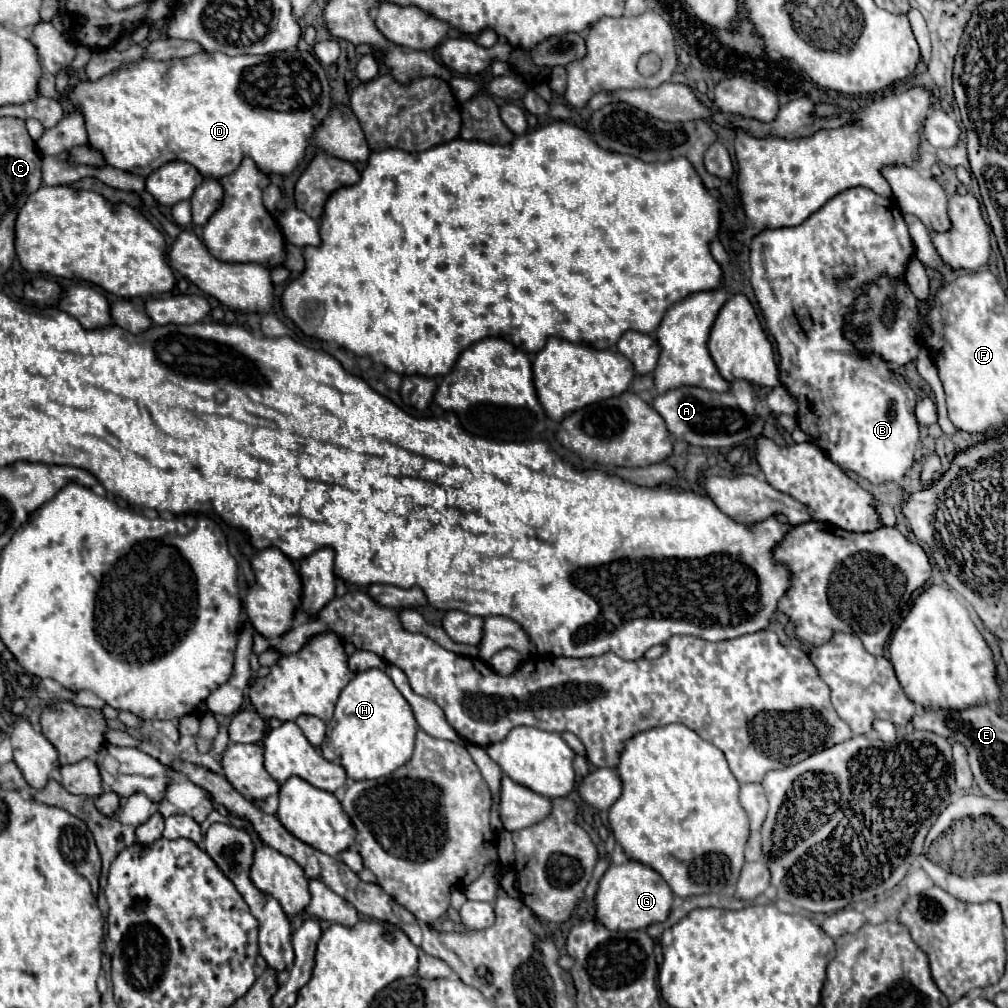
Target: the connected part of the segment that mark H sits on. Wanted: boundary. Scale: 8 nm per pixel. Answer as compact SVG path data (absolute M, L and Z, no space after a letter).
M371 669L357 673L341 691L329 731L321 743L321 755L343 765L351 779L377 779L411 759L415 733L417 723L411 715L411 705L399 695L385 671Z

